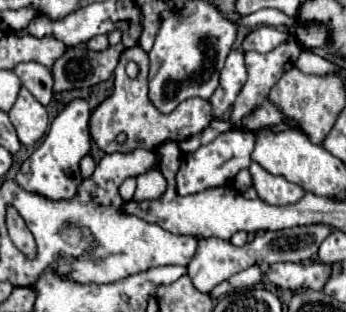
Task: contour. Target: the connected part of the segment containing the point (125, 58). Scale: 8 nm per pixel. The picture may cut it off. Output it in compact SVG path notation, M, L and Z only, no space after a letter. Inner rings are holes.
M126 48L120 54L118 66L114 70L114 88L112 94L94 108L92 116L90 116L90 136L96 142L96 146L106 152L132 152L134 148L148 148L148 150L156 150L160 144L164 144L166 140L170 142L182 142L198 132L202 132L210 122L212 122L212 108L208 100L202 98L190 98L184 100L182 104L178 104L176 110L172 110L170 114L162 114L152 100L148 98L148 54L140 48ZM134 60L140 68L140 74L136 78L128 78L126 74L126 64ZM124 132L128 136L128 140L124 144L116 144L116 136Z

